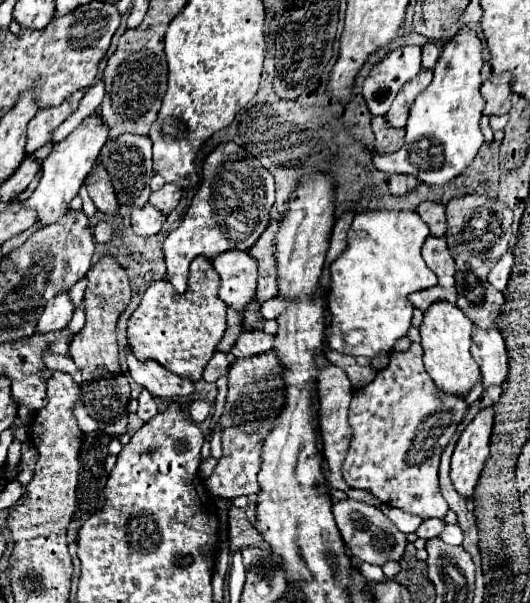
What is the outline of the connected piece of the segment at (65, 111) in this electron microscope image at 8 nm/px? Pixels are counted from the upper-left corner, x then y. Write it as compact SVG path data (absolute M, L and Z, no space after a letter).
M83 89L75 91L71 97L67 97L67 99L63 101L63 105L41 109L41 111L29 121L27 145L25 145L27 155L31 155L33 151L37 151L39 147L43 147L43 145L51 139L51 133L69 117L69 113L73 113L73 111L77 109L83 93L85 93Z

